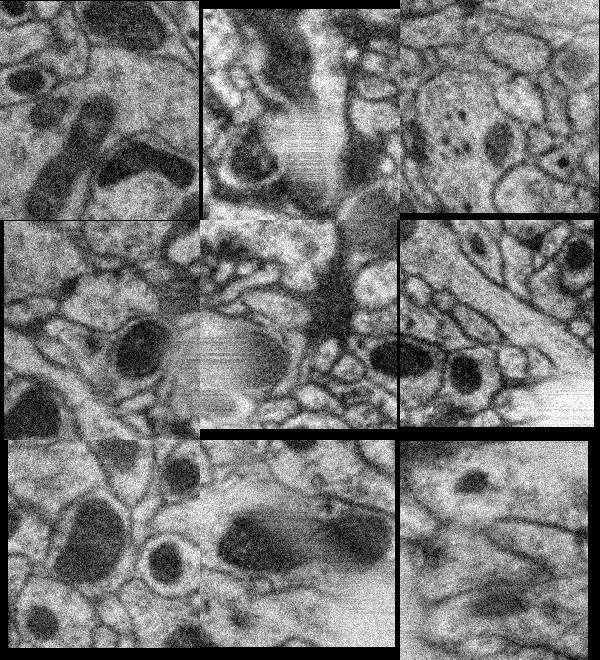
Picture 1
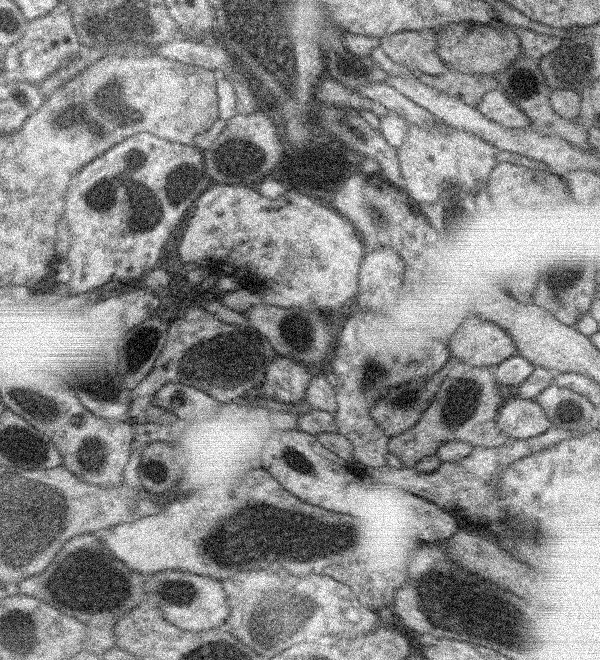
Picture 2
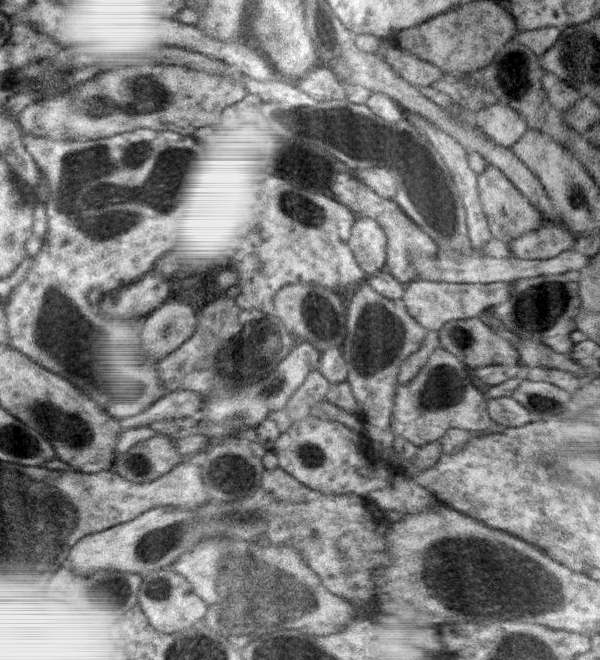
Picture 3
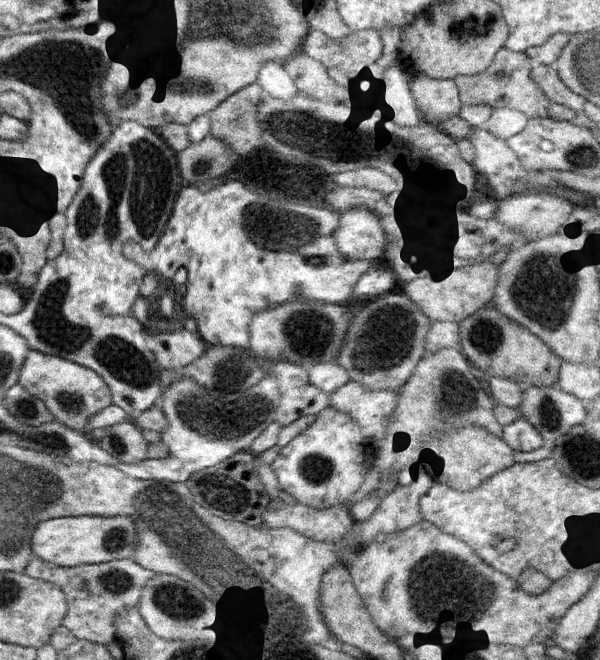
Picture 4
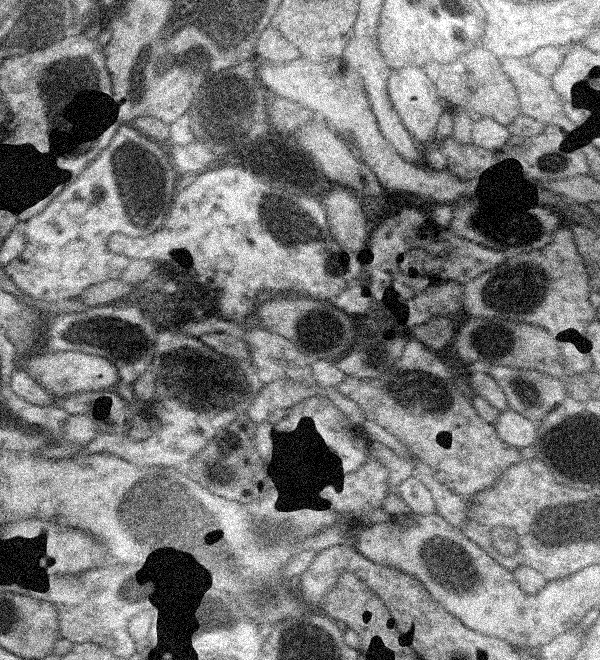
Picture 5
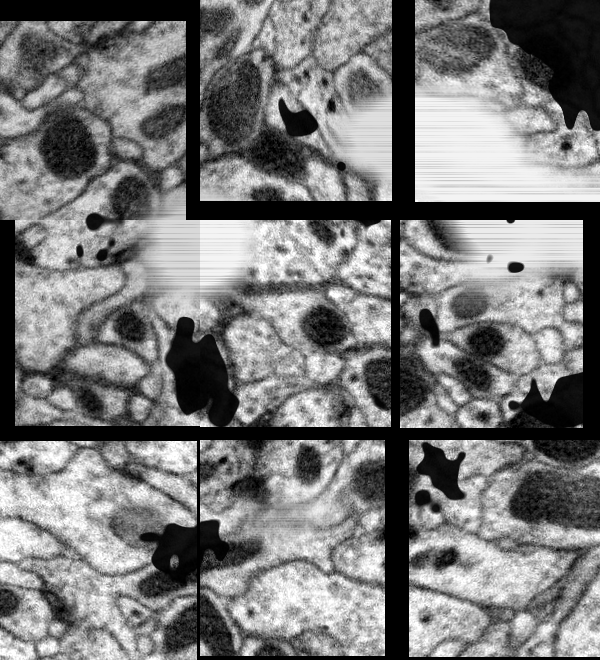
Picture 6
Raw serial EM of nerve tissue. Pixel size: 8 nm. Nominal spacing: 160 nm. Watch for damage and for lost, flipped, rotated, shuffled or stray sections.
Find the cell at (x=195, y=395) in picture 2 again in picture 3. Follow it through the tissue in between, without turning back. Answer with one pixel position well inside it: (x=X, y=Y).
(x=180, y=405)

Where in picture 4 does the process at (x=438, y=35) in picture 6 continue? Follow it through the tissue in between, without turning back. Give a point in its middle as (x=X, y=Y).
(x=508, y=84)

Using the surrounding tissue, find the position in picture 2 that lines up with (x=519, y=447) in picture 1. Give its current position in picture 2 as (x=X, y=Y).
(x=537, y=454)

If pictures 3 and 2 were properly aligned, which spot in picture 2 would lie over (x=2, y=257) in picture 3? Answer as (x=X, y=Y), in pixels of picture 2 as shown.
(x=12, y=273)

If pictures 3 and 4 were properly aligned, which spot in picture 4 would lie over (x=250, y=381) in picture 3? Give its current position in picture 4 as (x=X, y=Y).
(x=236, y=406)

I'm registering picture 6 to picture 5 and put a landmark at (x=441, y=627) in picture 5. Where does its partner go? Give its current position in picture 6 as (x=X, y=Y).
(x=429, y=632)

